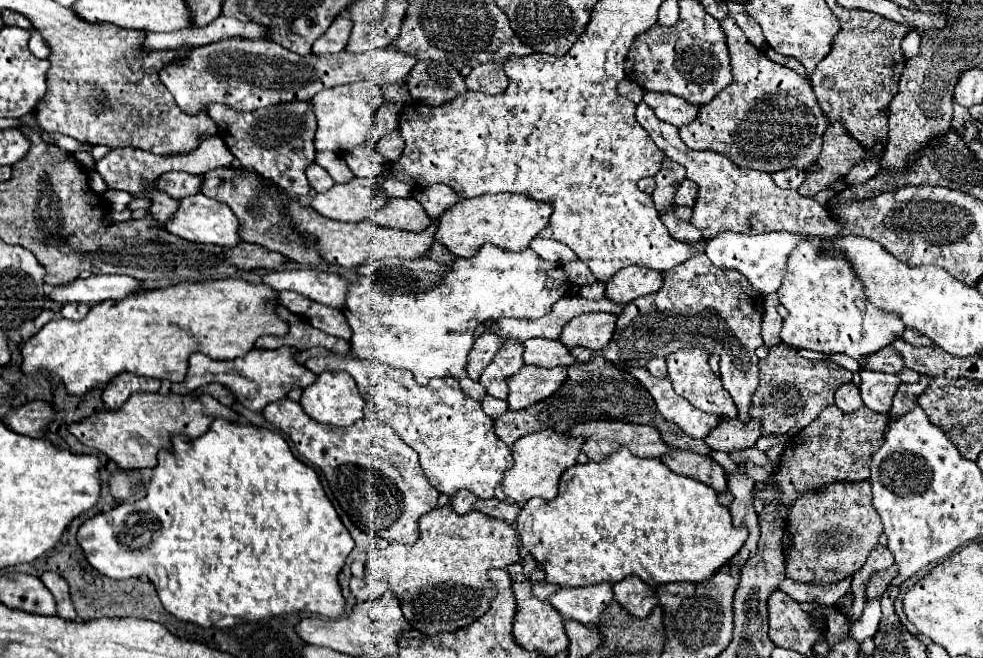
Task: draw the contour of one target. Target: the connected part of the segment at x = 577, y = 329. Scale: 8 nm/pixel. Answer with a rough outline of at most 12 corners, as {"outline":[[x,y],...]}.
{"outline":[[584,313],[566,323],[558,341],[600,351],[616,315]]}

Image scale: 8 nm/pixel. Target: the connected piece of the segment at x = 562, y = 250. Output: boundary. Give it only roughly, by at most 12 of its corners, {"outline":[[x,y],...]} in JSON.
{"outline":[[532,239],[542,259],[560,265],[578,261],[578,255],[560,241]]}

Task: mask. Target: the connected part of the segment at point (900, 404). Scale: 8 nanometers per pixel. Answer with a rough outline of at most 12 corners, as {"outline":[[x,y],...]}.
{"outline":[[930,377],[920,383],[902,383],[894,395],[890,421],[902,417],[916,405],[918,395]]}

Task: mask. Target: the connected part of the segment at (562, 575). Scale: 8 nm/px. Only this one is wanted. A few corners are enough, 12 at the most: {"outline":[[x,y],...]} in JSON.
{"outline":[[618,449],[524,503],[558,587],[702,583],[744,545],[716,491]]}

